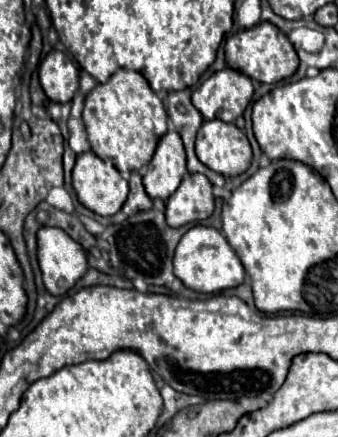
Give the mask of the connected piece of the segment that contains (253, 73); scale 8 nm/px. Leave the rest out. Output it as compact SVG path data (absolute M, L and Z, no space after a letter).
M262 21L252 29L244 29L236 35L228 37L224 49L226 49L228 67L232 67L260 83L278 83L282 79L290 77L298 69L298 55L296 55L292 43L278 27L274 27L268 21Z

